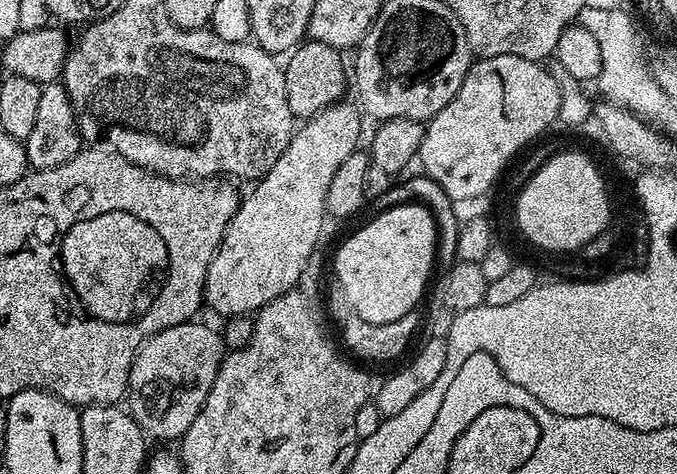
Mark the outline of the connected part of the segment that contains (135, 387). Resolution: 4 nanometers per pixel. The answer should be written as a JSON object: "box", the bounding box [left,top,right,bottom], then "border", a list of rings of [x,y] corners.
{"box":[126,322,226,441],"border":[[[189,322],[170,326],[149,340],[145,340],[136,352],[134,362],[128,375],[128,391],[126,393],[126,408],[144,431],[145,437],[156,440],[179,441],[190,430],[190,422],[198,418],[202,406],[206,402],[206,394],[210,394],[210,386],[214,386],[214,378],[218,374],[221,362],[226,355],[223,335],[204,324]]]}

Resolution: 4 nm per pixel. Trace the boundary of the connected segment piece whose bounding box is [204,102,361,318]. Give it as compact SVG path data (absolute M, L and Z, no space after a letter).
M337 102L331 108L323 108L317 116L307 117L301 123L304 125L295 129L278 162L274 162L272 169L255 181L253 188L256 189L241 199L234 218L226 226L224 240L210 262L204 283L207 307L221 312L221 317L255 314L274 298L293 291L299 285L296 283L320 240L320 231L326 221L326 190L330 190L330 182L338 166L358 150L359 144L356 143L360 140L361 113L344 103Z

